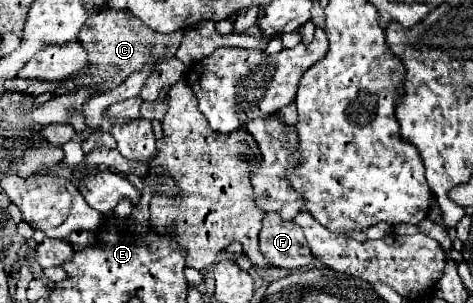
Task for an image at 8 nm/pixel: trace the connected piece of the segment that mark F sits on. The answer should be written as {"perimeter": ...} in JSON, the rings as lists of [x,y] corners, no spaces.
{"perimeter":[[[269,212],[263,218],[259,250],[275,268],[295,270],[313,262],[303,230],[295,222],[285,222],[275,212]]]}

